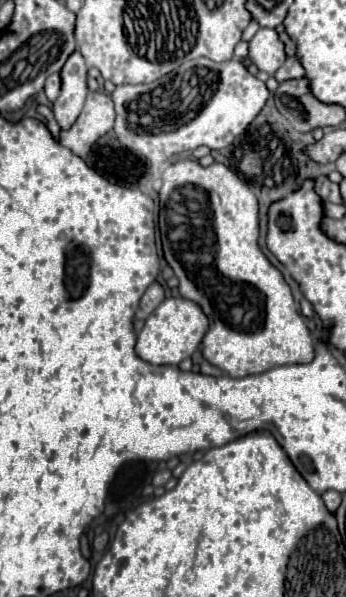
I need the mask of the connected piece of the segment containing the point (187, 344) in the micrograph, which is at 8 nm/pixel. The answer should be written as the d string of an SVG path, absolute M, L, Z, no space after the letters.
M167 298L147 318L143 330L137 336L135 352L145 362L177 366L183 358L191 356L199 348L207 330L209 330L209 320L207 320L207 316L205 316L205 312L201 310L199 304L195 304L187 298Z

